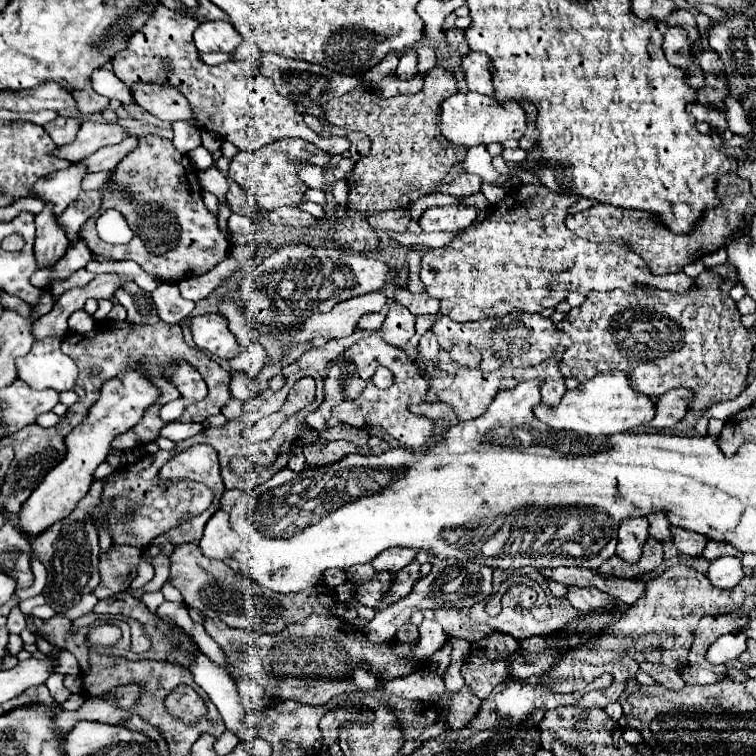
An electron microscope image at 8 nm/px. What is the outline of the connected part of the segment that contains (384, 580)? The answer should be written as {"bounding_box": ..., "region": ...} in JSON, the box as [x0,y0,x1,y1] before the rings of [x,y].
{"bounding_box":[357,573,395,611],"region":[[[377,573],[371,581],[367,581],[365,585],[361,585],[357,589],[359,601],[363,605],[375,609],[375,611],[381,611],[383,609],[383,599],[385,599],[389,587],[393,585],[393,579],[395,579],[393,573]]]}

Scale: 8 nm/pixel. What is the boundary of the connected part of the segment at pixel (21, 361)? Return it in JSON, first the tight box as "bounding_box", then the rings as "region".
{"bounding_box":[17,339,77,391],"region":[[[43,339],[33,343],[31,351],[25,357],[17,359],[19,377],[35,387],[55,387],[57,391],[69,391],[77,381],[77,365],[71,357],[61,353],[59,339]]]}

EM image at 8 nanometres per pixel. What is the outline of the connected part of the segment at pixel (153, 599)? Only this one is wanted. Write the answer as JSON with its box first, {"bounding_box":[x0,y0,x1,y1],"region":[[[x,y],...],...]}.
{"bounding_box":[141,591,165,613],"region":[[[157,591],[157,593],[143,593],[143,595],[141,595],[141,601],[155,613],[157,607],[165,601],[165,597],[163,597],[161,591]]]}

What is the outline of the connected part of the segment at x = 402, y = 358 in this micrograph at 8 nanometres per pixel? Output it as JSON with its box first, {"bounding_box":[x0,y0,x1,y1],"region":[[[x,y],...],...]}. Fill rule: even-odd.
{"bounding_box":[333,333,435,451],"region":[[[371,333],[365,339],[359,339],[355,345],[351,345],[339,361],[353,361],[359,369],[359,377],[367,383],[367,387],[355,401],[345,401],[345,403],[333,407],[333,417],[345,425],[359,427],[359,429],[367,427],[367,425],[379,425],[389,435],[393,435],[397,441],[401,441],[407,449],[415,449],[415,451],[425,449],[435,433],[435,421],[431,417],[415,415],[409,411],[409,405],[423,403],[427,397],[427,391],[429,391],[429,377],[419,371],[419,365],[415,361],[411,361],[403,349],[389,345],[375,333]],[[379,365],[389,367],[395,375],[395,383],[389,389],[379,389],[371,381],[371,377]]]}

